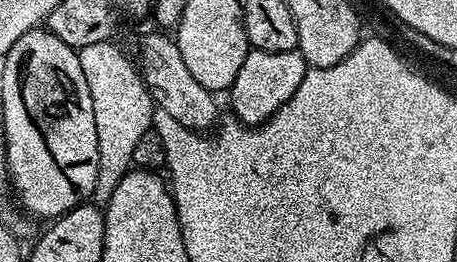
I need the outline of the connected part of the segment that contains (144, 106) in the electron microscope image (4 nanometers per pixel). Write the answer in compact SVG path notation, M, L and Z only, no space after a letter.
M108 41L87 45L86 48L77 51L83 77L87 77L87 89L91 89L91 109L95 109L95 137L99 137L99 173L95 177L95 189L91 196L92 202L97 205L109 202L111 193L115 193L115 185L119 185L119 181L123 181L125 174L134 166L132 153L143 133L152 128L155 110L153 98L134 60L132 63L114 43Z

